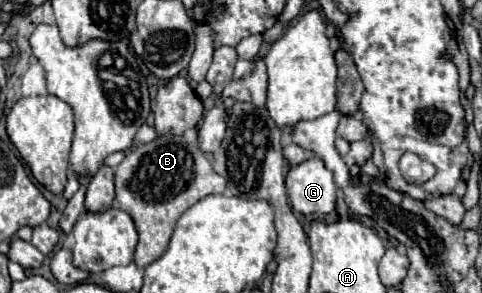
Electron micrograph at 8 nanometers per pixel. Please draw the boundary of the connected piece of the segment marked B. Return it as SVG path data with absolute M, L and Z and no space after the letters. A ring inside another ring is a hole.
M159 136L149 144L137 146L123 158L115 168L115 190L117 208L133 218L139 232L135 264L145 268L165 252L179 216L209 194L223 194L225 178L219 176L209 158L183 136Z

